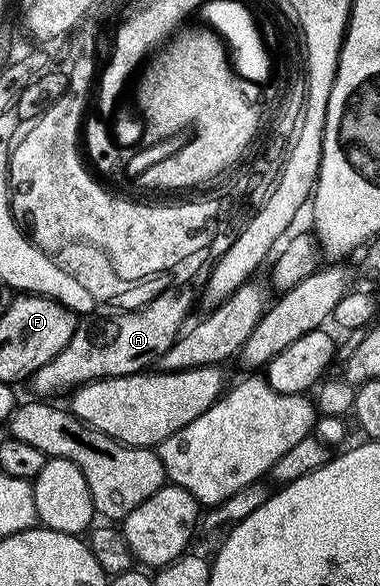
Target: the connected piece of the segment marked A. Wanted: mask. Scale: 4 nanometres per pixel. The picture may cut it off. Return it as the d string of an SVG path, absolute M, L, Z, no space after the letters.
M165 290L162 294L154 293L145 306L135 310L121 308L118 314L109 314L106 318L82 317L67 348L63 348L63 352L59 352L51 364L43 364L43 368L33 374L31 385L37 393L34 395L41 400L53 400L56 394L68 395L88 382L131 376L156 367L159 356L163 356L163 352L175 344L183 327L190 321L189 313L192 310L191 291Z

